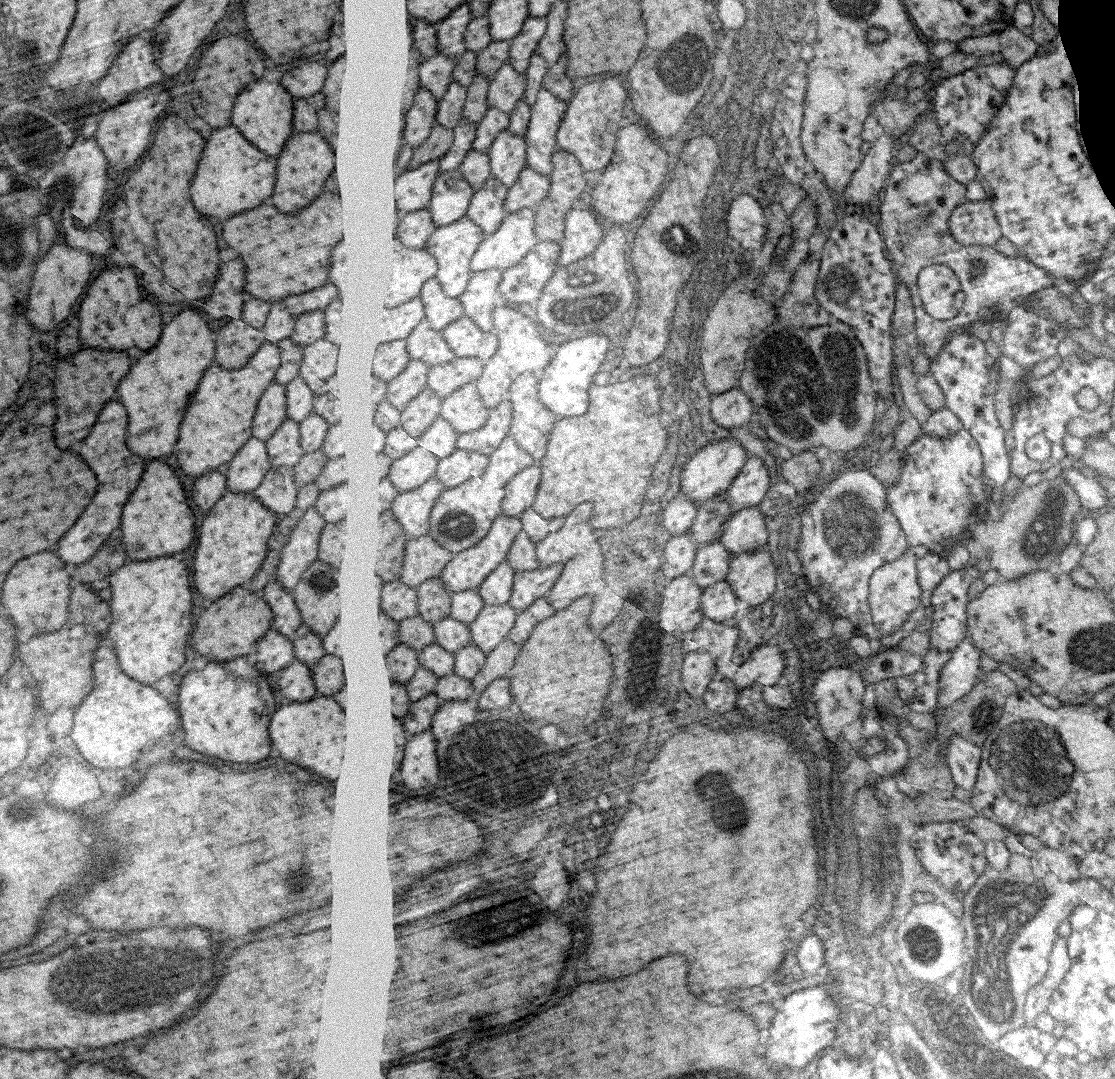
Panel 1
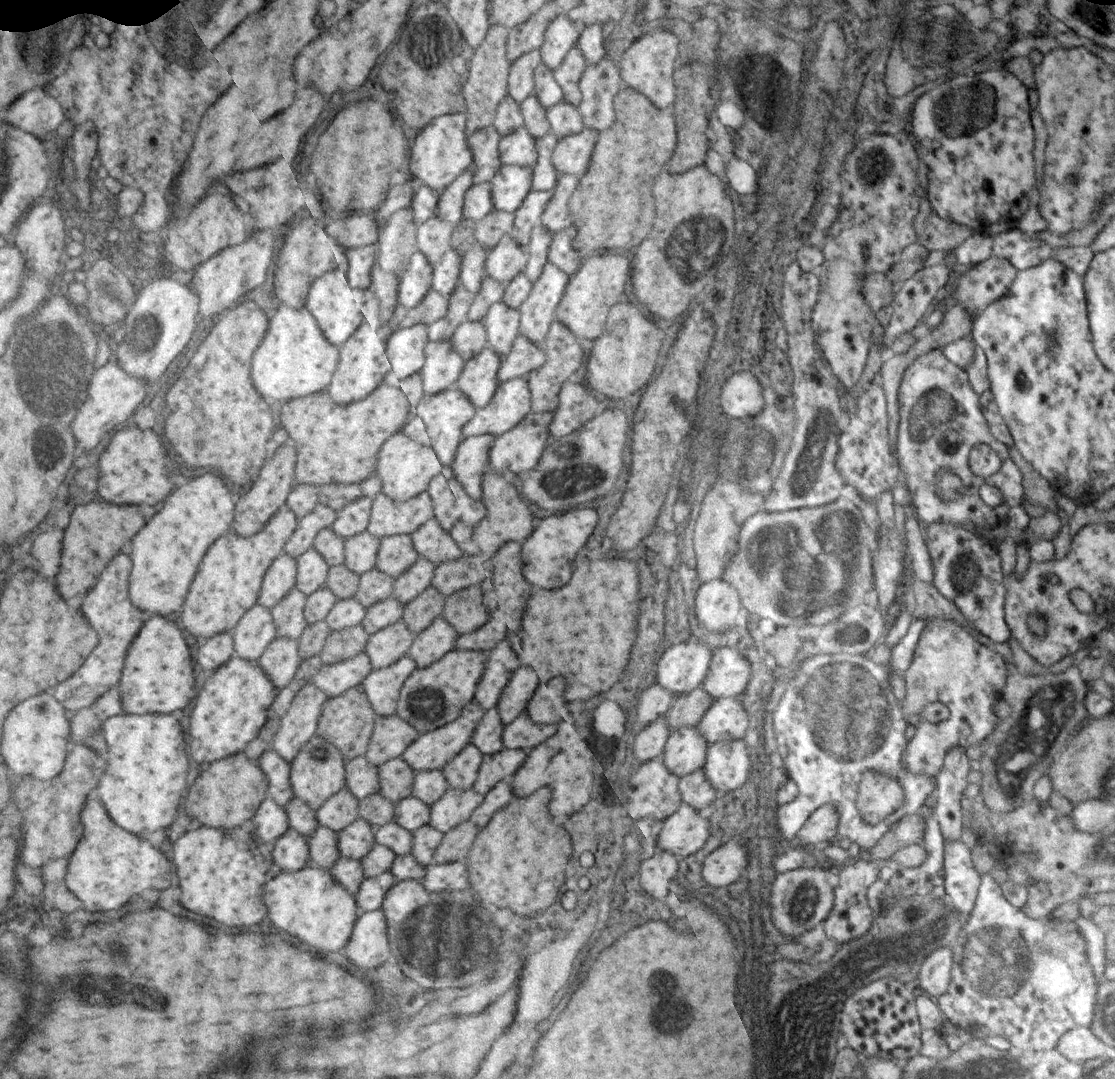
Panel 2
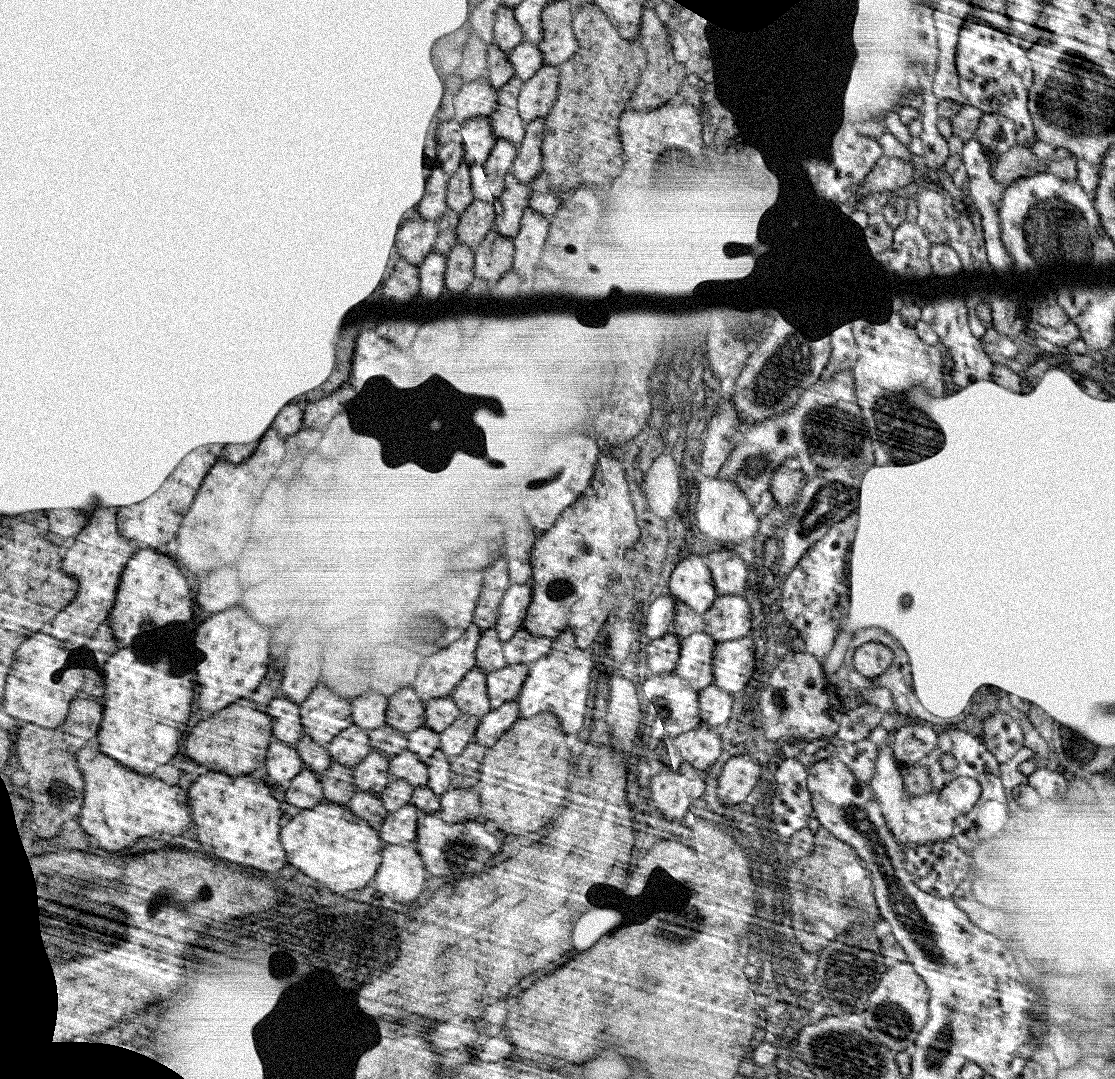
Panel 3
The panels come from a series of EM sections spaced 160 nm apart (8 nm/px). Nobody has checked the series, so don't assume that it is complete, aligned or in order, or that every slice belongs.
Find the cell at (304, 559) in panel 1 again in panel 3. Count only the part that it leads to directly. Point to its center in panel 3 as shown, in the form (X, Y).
(304, 656)

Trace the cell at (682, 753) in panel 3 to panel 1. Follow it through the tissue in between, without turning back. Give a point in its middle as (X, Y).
(714, 643)

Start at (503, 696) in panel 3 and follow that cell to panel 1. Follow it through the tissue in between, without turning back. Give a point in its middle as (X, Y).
(527, 586)

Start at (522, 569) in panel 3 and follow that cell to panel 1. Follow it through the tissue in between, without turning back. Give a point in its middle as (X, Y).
(531, 424)

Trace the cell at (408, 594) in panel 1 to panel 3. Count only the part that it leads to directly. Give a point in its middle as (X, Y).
(368, 711)

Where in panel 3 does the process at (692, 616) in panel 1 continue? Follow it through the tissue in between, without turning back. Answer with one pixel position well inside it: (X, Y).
(666, 706)

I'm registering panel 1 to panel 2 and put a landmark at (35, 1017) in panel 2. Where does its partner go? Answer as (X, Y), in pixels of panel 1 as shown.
(42, 874)

